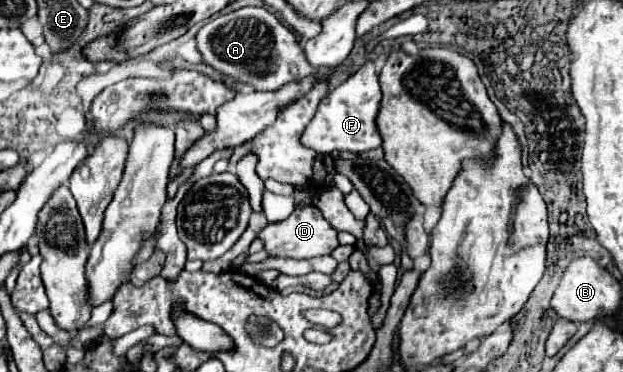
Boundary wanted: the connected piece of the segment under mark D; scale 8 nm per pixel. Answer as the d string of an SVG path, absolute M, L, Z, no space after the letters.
M315 205L297 207L287 219L279 223L267 223L257 237L263 241L269 257L285 257L285 259L311 259L319 255L329 255L337 245L337 231L329 225L323 213Z

